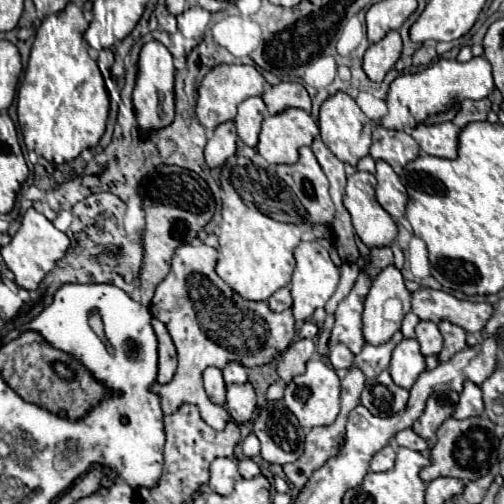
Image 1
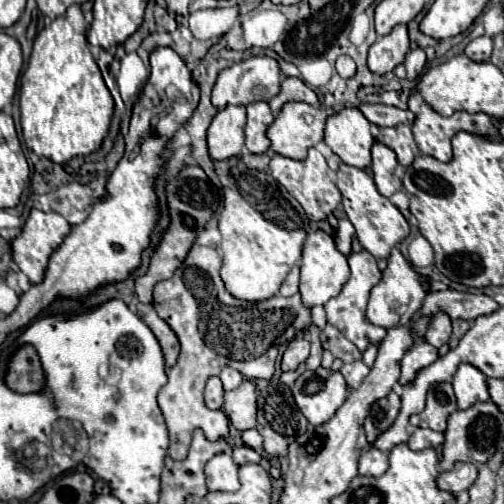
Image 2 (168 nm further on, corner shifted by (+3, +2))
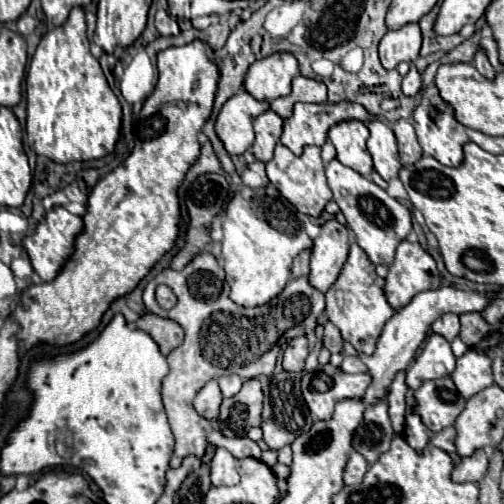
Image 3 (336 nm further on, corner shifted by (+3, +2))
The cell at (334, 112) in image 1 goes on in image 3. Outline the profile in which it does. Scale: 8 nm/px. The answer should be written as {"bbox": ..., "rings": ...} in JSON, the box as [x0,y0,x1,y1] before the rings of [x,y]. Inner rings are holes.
{"bbox":[328,119,374,175],"rings":[[[346,119],[336,123],[328,131],[328,139],[336,147],[336,159],[358,171],[360,175],[370,175],[374,171],[372,167],[372,157],[366,149],[366,139],[368,139],[368,127],[358,121],[358,119]]]}

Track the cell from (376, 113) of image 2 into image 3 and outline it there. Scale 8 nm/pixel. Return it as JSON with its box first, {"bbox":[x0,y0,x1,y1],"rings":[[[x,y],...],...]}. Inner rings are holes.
{"bbox":[282,101,372,155],"rings":[[[340,101],[340,103],[296,103],[292,117],[284,119],[282,127],[282,145],[288,147],[294,155],[300,155],[306,145],[324,145],[328,129],[342,119],[372,121],[372,113],[362,105]]]}

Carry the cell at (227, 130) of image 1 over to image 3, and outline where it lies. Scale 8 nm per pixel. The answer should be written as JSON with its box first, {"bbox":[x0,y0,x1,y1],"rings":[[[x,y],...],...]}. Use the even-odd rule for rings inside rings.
{"bbox":[216,91,270,155],"rings":[[[246,91],[236,93],[236,97],[230,97],[222,105],[216,119],[216,135],[230,155],[242,155],[252,145],[252,123],[268,107],[270,105],[266,101],[256,101]]]}

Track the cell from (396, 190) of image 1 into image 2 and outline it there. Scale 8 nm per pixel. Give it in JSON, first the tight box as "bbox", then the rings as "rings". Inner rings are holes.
{"bbox":[372,141,402,197],"rings":[[[374,141],[372,145],[374,183],[384,197],[390,197],[392,193],[402,189],[402,181],[396,177],[396,167],[398,167],[396,153],[382,141]]]}

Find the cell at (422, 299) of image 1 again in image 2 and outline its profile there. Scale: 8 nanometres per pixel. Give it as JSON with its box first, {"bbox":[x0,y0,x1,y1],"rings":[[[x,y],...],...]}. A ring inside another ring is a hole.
{"bbox":[420,289,500,323],"rings":[[[446,289],[446,291],[432,291],[432,293],[428,293],[428,297],[422,303],[420,313],[444,311],[452,319],[466,319],[466,321],[472,323],[476,317],[490,315],[498,307],[500,305],[492,297],[488,297],[488,295],[462,293],[462,291]]]}

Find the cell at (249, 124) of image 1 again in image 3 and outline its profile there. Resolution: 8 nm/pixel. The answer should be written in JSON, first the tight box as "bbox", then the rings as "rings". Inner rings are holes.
{"bbox":[252,109,282,163],"rings":[[[268,109],[254,119],[254,133],[256,133],[256,139],[254,139],[254,145],[252,145],[252,155],[258,161],[266,163],[266,161],[272,159],[274,147],[280,139],[282,119],[272,109]]]}

